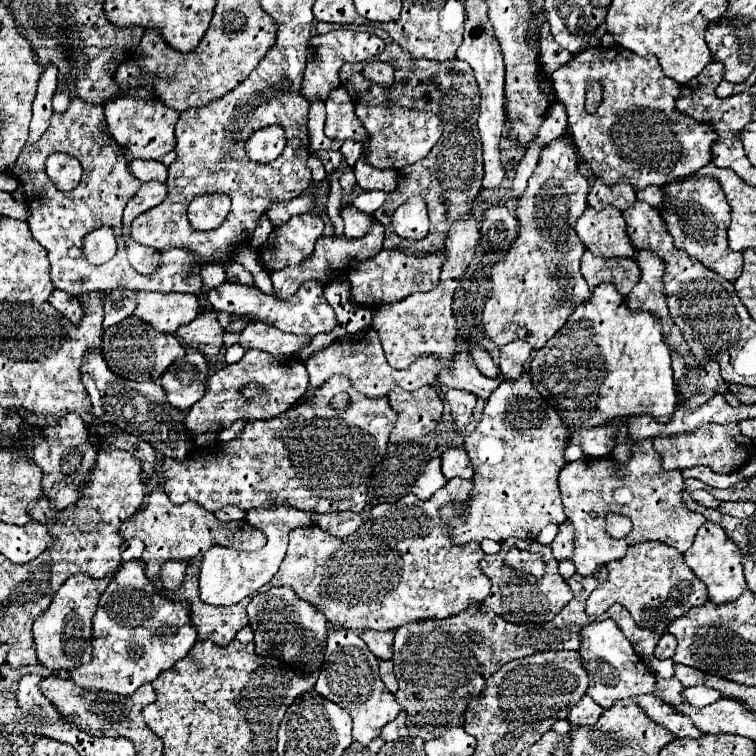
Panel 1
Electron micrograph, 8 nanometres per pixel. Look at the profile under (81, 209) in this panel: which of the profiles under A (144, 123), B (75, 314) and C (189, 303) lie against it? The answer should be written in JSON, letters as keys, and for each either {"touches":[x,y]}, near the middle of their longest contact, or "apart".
{"A":{"touches":[111,135]},"B":{"touches":[65,291]},"C":{"touches":[167,292]}}

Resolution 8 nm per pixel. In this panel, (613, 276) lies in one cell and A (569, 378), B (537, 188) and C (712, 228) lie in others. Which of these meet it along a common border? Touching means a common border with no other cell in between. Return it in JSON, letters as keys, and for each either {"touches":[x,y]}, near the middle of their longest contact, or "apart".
{"A":{"touches":[611,285]},"B":{"touches":[582,273]},"C":"apart"}

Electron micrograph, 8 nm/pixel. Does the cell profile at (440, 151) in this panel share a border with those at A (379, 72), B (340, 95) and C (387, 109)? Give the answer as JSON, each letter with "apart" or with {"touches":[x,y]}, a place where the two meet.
{"A":{"touches":[377,82]},"B":{"touches":[347,92]},"C":{"touches":[435,142]}}

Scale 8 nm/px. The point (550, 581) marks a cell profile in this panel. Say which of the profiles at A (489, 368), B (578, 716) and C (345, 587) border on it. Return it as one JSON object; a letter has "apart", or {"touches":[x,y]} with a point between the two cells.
{"A":"apart","B":"apart","C":{"touches":[486,575]}}

